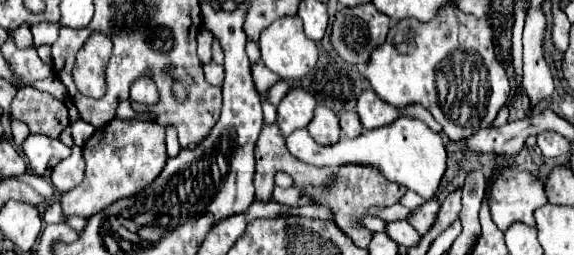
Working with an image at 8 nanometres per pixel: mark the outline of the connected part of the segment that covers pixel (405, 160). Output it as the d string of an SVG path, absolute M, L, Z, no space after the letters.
M399 116L393 124L377 128L377 130L365 130L359 138L353 140L339 140L333 146L317 146L307 130L295 130L287 136L287 148L289 152L307 164L313 166L341 166L341 164L367 164L377 166L387 180L407 186L409 190L421 194L425 200L431 200L441 184L441 178L447 170L447 152L441 142L441 134L433 132L423 120L417 118L405 118Z

